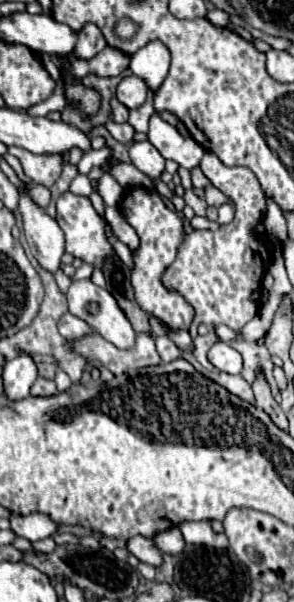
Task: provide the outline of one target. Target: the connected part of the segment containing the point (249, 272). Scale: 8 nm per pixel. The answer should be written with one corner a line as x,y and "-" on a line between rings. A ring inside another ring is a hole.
206,153
200,169
204,171
204,175
212,181
214,187
218,187
222,193
228,193
228,197
236,203
236,217
230,225
220,225
220,229
210,231
192,231
184,237
180,249
178,249
178,257
176,261
166,269
164,273
164,283
166,287
178,291
184,295
184,299
196,309
196,317
194,323
190,327
190,335
196,337
196,327
200,323
204,325
228,325
230,329
238,331
242,329
256,313
258,313
258,305
250,301
250,293
260,287
260,279
264,275
264,267
268,267
270,263
270,247
264,245
264,239
260,239
254,233
254,227
264,219
266,213
266,203
264,203
264,193
262,187
256,179
256,175
248,169
248,167
226,167
214,153

